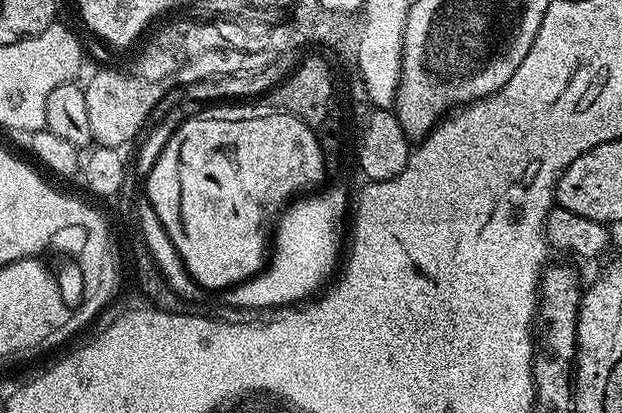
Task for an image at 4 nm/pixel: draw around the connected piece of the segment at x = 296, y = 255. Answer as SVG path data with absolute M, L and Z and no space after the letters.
M340 184L334 185L333 188L323 188L293 199L280 213L266 267L252 279L235 285L227 293L226 298L232 308L278 310L283 304L295 305L309 299L329 283L328 275L337 271L338 261L341 259L340 243L343 240L345 243L346 240L344 215L347 212L349 215L350 212L350 196L348 200L348 192Z

